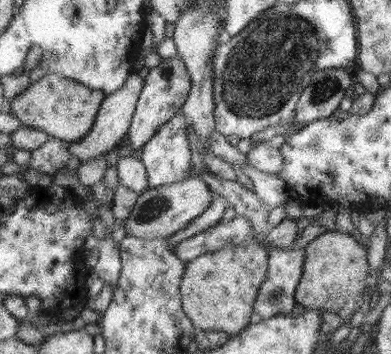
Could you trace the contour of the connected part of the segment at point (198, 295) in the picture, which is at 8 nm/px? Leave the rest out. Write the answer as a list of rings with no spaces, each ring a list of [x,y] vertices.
[[[255,240],[249,244],[227,242],[221,250],[205,252],[187,261],[180,294],[183,311],[195,329],[225,332],[230,338],[242,332],[251,322],[259,289],[267,276],[268,262],[266,247]]]

